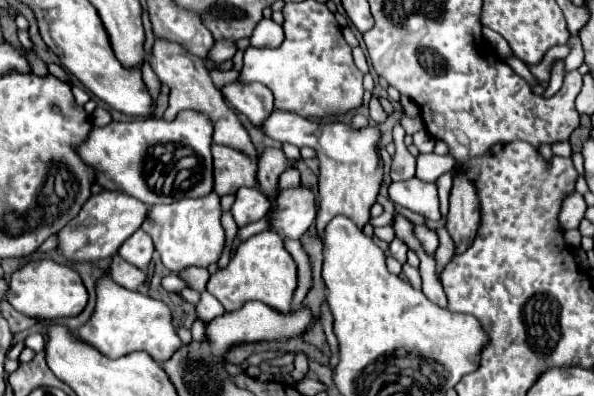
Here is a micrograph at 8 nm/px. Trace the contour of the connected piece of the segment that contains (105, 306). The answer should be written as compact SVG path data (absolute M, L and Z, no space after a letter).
M109 270L97 280L97 304L91 318L77 330L77 336L109 358L119 358L123 354L145 350L157 362L165 362L179 346L181 340L171 324L171 312L163 302L149 298L141 292L131 292L113 282Z

